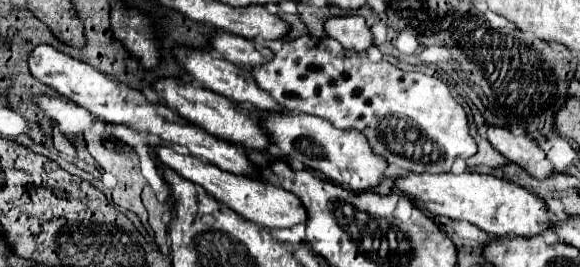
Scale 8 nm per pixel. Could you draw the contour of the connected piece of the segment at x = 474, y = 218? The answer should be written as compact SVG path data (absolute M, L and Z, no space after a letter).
M407 173L397 179L397 187L407 193L411 199L419 199L431 213L445 215L459 221L469 221L483 229L489 235L503 237L503 235L517 235L517 237L535 237L545 233L553 223L553 215L549 213L543 199L533 195L521 185L515 185L507 179L499 179L495 175L485 173Z

